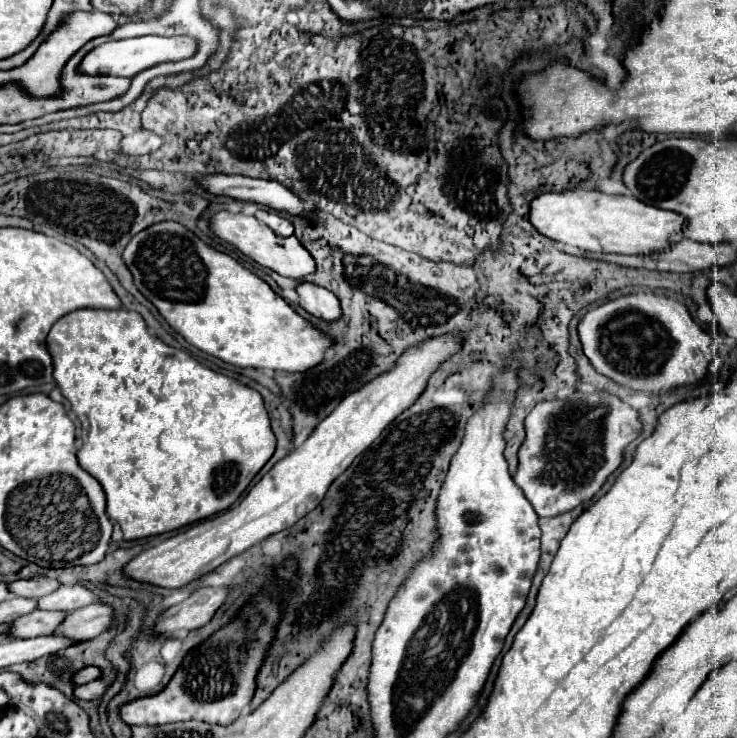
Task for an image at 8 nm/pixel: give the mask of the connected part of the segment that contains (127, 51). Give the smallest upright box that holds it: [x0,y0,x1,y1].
[78,37,196,77]

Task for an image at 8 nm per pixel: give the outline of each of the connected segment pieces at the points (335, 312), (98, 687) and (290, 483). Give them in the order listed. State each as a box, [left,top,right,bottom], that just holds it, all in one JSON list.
[[296,281,342,321],[74,679,108,699],[122,333,462,589]]

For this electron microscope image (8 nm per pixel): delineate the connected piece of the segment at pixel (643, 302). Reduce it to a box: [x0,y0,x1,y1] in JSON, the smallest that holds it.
[578,291,716,393]

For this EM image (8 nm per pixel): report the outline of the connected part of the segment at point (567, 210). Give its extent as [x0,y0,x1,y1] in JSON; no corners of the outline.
[530,189,684,255]

